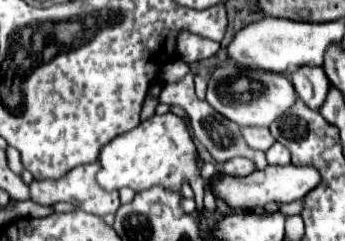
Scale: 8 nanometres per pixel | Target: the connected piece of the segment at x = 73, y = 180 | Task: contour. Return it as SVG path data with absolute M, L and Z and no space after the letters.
M93 162L93 164L77 166L57 180L33 180L31 182L31 200L41 204L41 206L51 206L55 202L69 202L69 204L77 206L79 210L95 214L95 216L115 214L119 208L119 194L117 192L105 192L99 186L95 186L97 184L95 182L97 170L99 170L99 166L97 166L97 162Z

